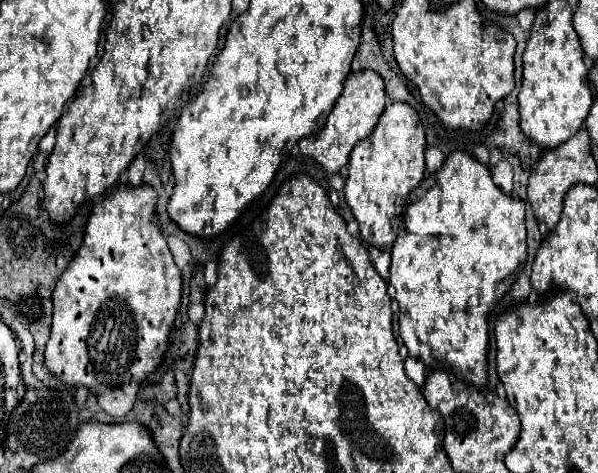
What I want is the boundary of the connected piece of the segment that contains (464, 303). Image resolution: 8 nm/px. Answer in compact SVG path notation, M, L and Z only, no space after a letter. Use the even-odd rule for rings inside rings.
M452 153L438 173L426 175L410 193L402 213L398 239L392 247L390 285L396 289L400 305L400 337L408 347L408 357L424 365L452 365L478 391L488 387L488 315L512 289L516 271L526 263L524 203L504 195L490 177L490 169L468 153Z

